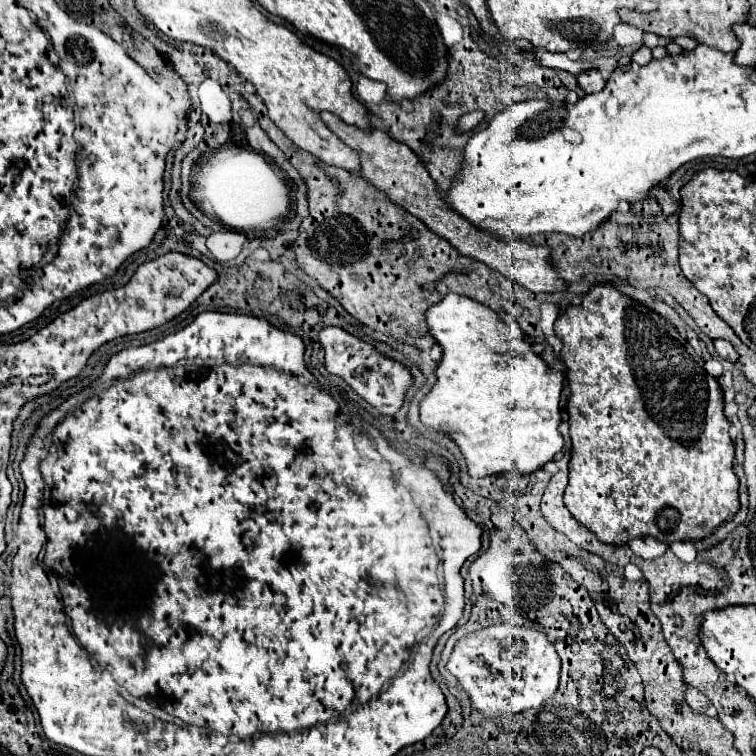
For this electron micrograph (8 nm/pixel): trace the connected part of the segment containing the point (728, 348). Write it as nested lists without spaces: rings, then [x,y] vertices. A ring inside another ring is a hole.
[[[716,339],[716,341],[714,341],[714,347],[716,347],[716,353],[718,353],[722,359],[726,359],[726,361],[730,361],[730,363],[736,363],[736,361],[738,361],[738,353],[734,351],[734,347],[732,347],[728,341]]]

